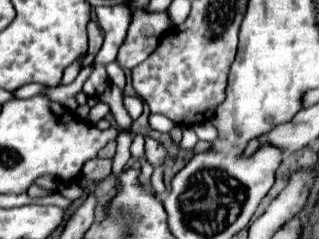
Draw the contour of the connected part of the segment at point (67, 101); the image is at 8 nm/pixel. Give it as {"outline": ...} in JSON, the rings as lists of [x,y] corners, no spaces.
{"outline":[[[90,62],[88,66],[84,66],[82,70],[80,70],[80,74],[78,74],[78,78],[72,82],[72,84],[68,84],[68,86],[56,86],[56,88],[48,88],[48,96],[52,98],[52,100],[56,100],[56,102],[60,102],[64,108],[68,108],[70,112],[74,112],[76,108],[78,108],[78,102],[76,102],[76,94],[82,90],[82,84],[84,84],[84,80],[92,74],[92,70],[94,70],[94,62]]]}

